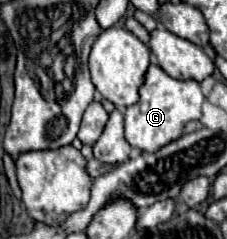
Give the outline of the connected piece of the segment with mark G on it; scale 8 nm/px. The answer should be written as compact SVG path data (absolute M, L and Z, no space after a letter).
M151 64L145 72L145 82L139 90L139 100L125 108L125 138L141 152L155 152L161 146L177 140L189 120L201 118L201 106L205 96L193 80L175 80L165 74L157 64Z

